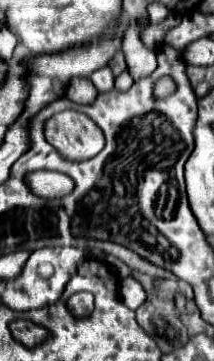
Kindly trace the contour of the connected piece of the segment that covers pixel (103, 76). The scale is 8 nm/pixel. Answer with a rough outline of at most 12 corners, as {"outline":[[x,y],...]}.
{"outline":[[111,67],[91,75],[97,91],[111,91],[115,75]]}

